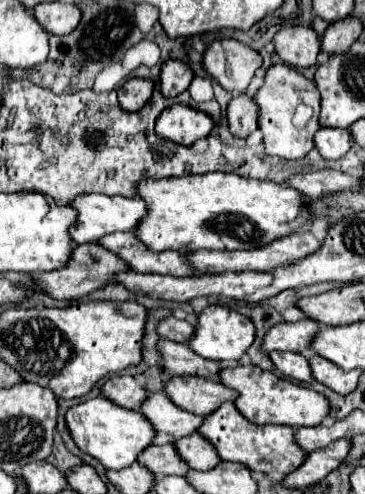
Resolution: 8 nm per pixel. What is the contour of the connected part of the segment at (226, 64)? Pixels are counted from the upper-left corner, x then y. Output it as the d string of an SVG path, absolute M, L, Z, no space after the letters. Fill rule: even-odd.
M215 40L203 54L203 70L225 90L243 94L261 66L261 56L237 40Z

